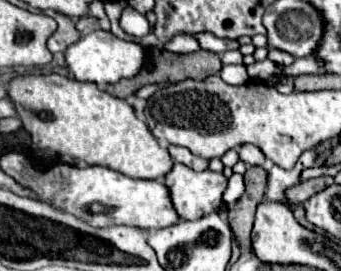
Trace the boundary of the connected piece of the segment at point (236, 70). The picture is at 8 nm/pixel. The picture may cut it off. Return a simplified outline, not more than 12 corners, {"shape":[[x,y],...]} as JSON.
{"shape":[[223,65],[219,75],[229,85],[249,81],[245,65]]}

